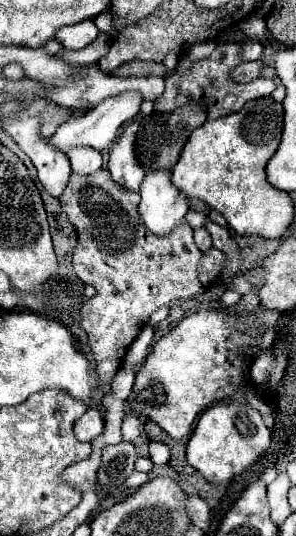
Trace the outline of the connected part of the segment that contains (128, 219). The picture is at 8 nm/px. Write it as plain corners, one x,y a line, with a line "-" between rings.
105,168
89,176
71,174
69,186
59,198
59,202
77,232
77,246
73,250
73,270
83,284
89,284
97,290
97,294
81,308
81,328
89,338
89,352
95,364
97,386
99,390
107,390
123,364
123,356
127,354
133,340
139,336
141,328
149,322
151,314
157,308
169,306
175,300
189,300
201,294
203,286
197,280
197,262
201,258
201,252
193,242
193,228
185,220
179,222
167,236
155,236
151,230
147,230
137,212
139,194
115,184
111,180
109,170

